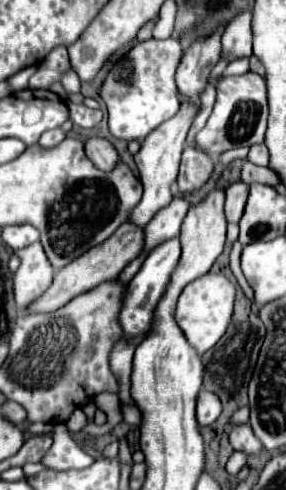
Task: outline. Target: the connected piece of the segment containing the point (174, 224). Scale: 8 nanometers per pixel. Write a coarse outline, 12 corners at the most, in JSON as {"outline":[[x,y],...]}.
{"outline":[[174,198],[144,228],[150,252],[180,236],[188,212],[184,198]]}

